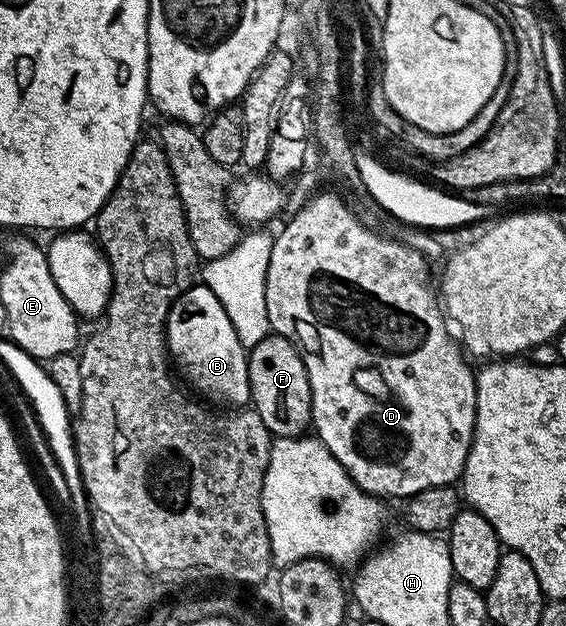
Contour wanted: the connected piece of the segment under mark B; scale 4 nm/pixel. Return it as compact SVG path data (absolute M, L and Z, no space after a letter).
M192 285L171 306L167 316L167 351L170 360L177 369L179 364L188 383L196 389L194 392L204 393L208 402L224 401L227 407L251 405L248 350L243 348L241 339L237 339L237 331L233 331L233 323L229 323L225 307L221 307L217 295L213 295L206 285Z

